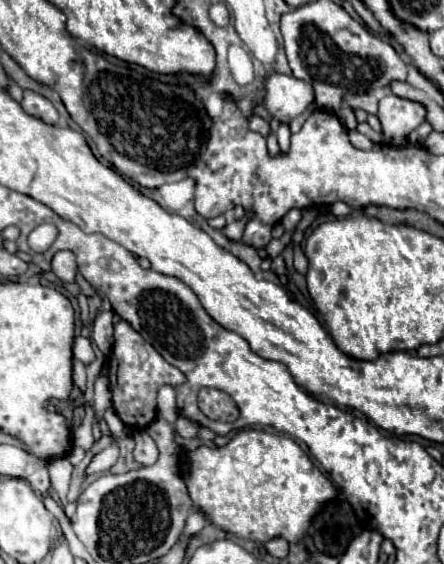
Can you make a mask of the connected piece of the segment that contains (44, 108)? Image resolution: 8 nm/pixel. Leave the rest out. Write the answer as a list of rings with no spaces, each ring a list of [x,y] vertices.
[[[25,90],[21,106],[23,106],[23,110],[27,114],[39,116],[43,122],[57,124],[57,110],[55,110],[55,106],[45,96],[41,96],[41,94],[37,94],[33,90]]]

